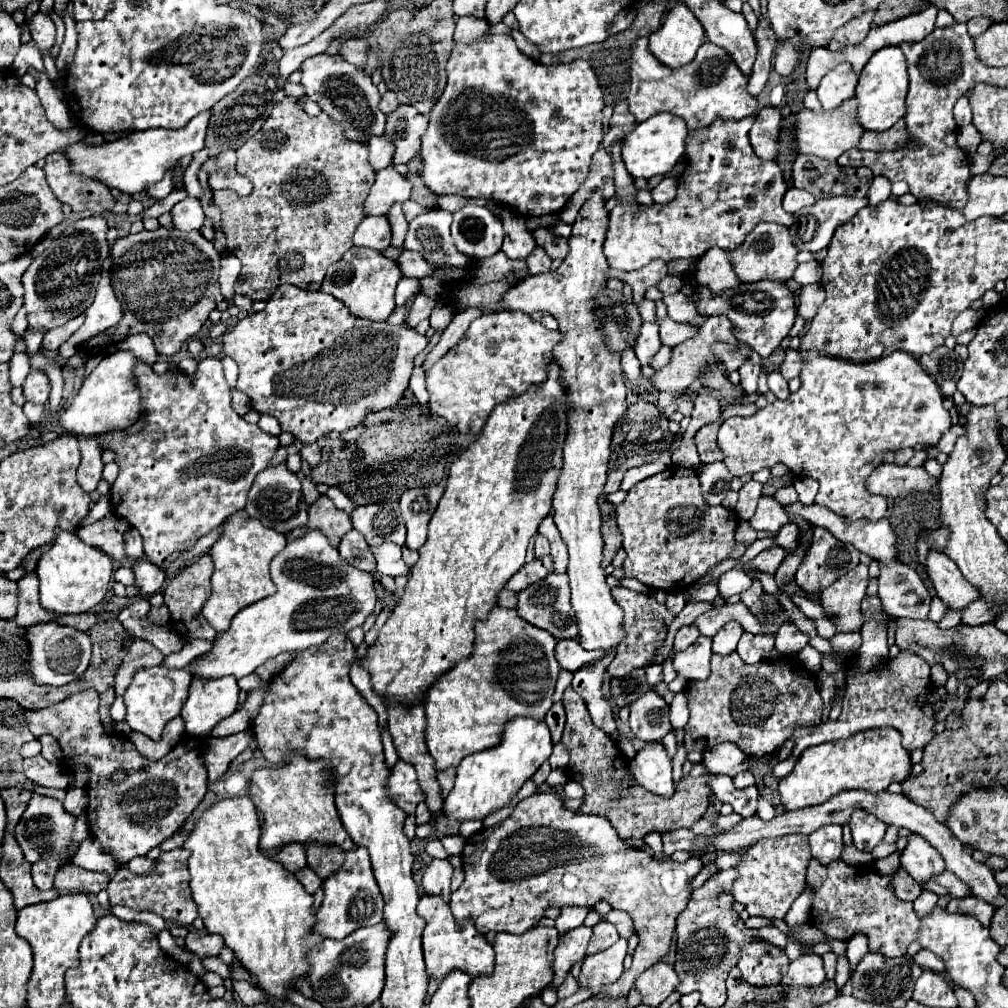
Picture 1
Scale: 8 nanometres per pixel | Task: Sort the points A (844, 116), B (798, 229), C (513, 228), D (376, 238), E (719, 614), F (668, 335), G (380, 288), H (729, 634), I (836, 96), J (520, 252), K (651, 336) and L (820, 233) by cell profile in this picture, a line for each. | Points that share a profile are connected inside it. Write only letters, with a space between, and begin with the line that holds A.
A
B L
C J
D
E
F
G
H
I
K

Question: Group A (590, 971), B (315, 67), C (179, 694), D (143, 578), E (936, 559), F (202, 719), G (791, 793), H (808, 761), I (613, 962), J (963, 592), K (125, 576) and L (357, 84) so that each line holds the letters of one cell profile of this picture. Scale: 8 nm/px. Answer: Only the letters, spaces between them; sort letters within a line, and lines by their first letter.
A I
B L
C
D
E J
F
G H
K

